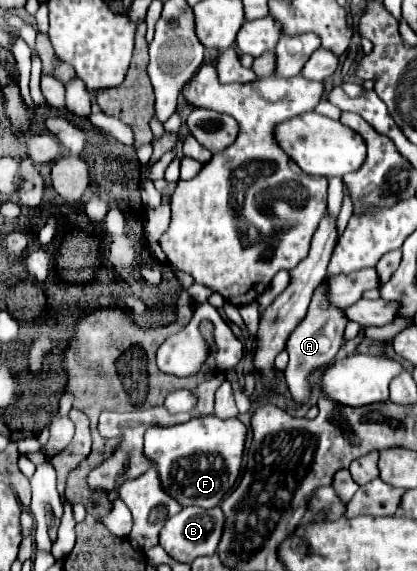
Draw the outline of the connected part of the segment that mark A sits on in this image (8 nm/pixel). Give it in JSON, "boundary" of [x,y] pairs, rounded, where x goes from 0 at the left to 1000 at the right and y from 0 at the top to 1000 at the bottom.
{"boundary":[[[760,503],[746,538],[727,559],[727,566],[717,566],[703,583],[688,594],[688,618],[693,618],[693,636],[683,643],[683,664],[693,674],[693,685],[703,692],[707,702],[731,706],[741,699],[741,653],[794,636],[813,615],[813,608],[823,604],[823,576],[832,569],[832,559],[823,559],[823,545],[808,538],[784,538],[784,524],[779,524],[779,503]]]}

